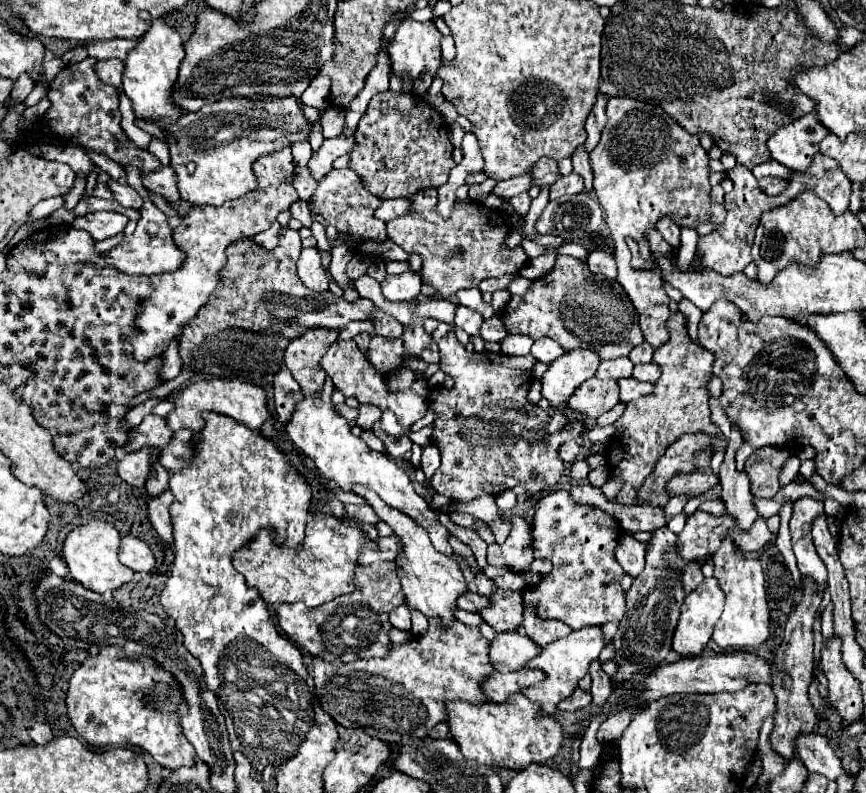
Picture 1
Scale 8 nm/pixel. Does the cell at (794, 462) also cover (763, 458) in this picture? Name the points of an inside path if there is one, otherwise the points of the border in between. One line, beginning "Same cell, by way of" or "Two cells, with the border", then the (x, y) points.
Two cells, with the border (781, 487), (779, 484), (779, 474), (781, 472), (781, 468), (783, 467), (783, 464), (794, 454)

